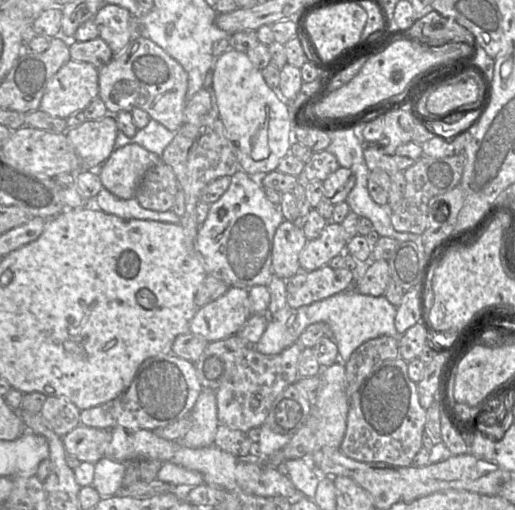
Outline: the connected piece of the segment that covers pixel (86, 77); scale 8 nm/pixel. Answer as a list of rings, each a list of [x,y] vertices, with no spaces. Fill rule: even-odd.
[[[70,59],[48,82],[40,102],[39,110],[53,117],[67,119],[76,112],[84,111],[98,96],[98,69],[91,63]]]

